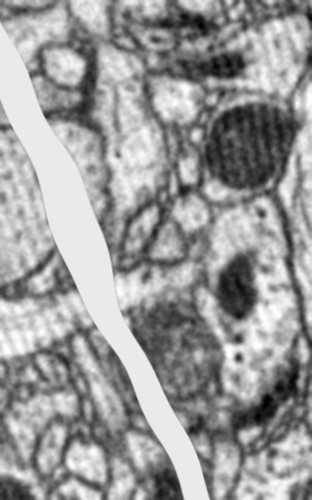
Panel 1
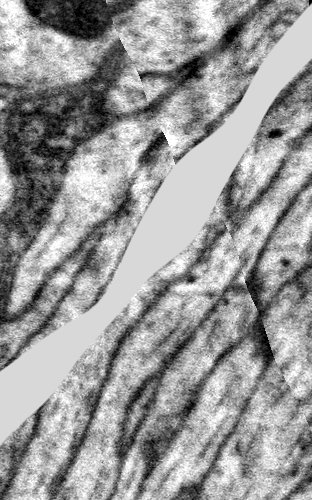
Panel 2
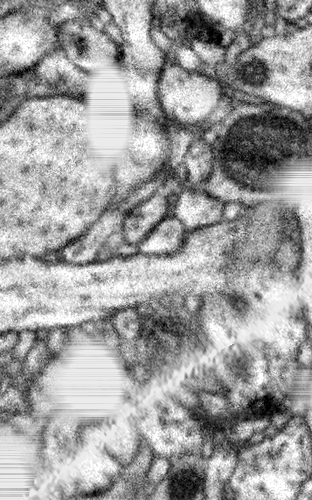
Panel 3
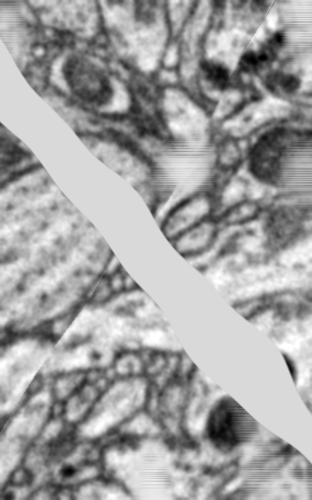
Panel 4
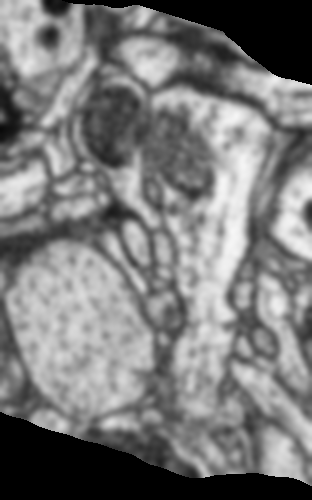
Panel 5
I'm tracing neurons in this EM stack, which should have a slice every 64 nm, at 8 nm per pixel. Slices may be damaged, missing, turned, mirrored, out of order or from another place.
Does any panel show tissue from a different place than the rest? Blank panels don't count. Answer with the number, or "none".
2

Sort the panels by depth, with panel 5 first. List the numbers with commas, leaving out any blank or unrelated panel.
5, 4, 3, 1

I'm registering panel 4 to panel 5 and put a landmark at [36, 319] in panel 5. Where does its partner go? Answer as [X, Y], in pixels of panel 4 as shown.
[39, 198]

